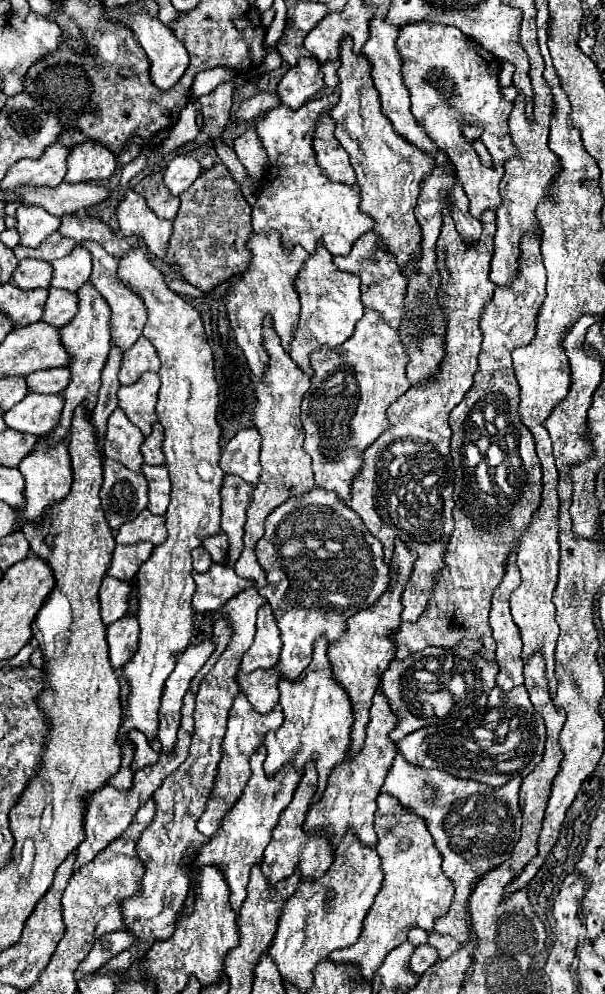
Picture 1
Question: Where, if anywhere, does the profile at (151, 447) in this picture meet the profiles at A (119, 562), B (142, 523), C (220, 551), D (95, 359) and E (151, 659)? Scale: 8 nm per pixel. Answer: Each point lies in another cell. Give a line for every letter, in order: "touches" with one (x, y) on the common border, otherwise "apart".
A: apart
B: apart
C: apart
D: apart
E: touches (162, 441)

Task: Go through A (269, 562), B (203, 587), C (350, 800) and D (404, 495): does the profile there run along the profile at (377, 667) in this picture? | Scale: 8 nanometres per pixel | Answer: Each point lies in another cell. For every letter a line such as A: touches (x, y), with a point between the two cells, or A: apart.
A: touches (356, 613)
B: apart
C: touches (365, 726)
D: touches (394, 548)

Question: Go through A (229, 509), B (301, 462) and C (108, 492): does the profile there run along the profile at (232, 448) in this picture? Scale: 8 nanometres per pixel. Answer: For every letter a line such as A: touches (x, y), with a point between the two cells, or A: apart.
A: touches (241, 477)
B: touches (259, 455)
C: apart

